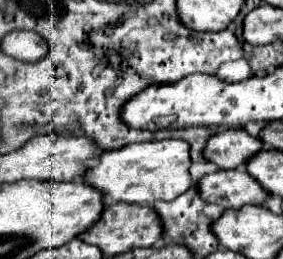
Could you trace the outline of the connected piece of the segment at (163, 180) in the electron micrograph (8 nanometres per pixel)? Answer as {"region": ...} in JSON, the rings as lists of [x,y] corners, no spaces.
{"region":[[[159,140],[159,142],[129,144],[121,150],[103,152],[99,156],[99,164],[89,168],[85,172],[85,178],[91,186],[103,192],[105,206],[111,206],[113,202],[151,206],[157,200],[175,200],[193,186],[189,166],[191,156],[189,144],[185,140]]]}

